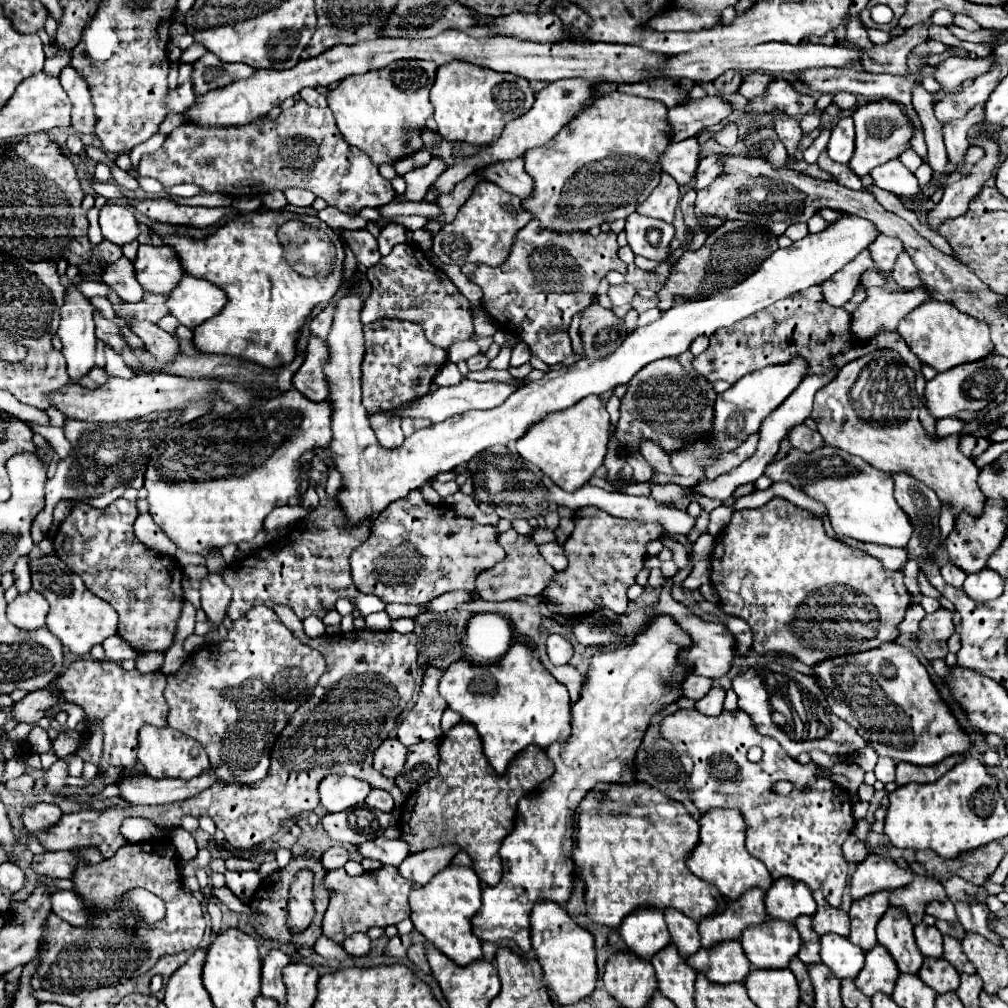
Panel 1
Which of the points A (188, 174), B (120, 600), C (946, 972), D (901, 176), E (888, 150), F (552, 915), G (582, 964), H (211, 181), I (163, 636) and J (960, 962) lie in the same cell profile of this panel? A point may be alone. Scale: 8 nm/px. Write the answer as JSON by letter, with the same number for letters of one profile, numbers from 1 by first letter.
{"A":1,"B":2,"C":3,"D":4,"E":5,"F":6,"G":6,"H":1,"I":2,"J":7}

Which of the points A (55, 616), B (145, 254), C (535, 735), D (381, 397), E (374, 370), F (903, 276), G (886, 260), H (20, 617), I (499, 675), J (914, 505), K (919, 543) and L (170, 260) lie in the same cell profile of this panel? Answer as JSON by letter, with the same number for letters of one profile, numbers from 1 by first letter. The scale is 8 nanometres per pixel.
{"A":1,"B":2,"C":3,"D":4,"E":4,"F":5,"G":6,"H":7,"I":3,"J":8,"K":8,"L":2}

